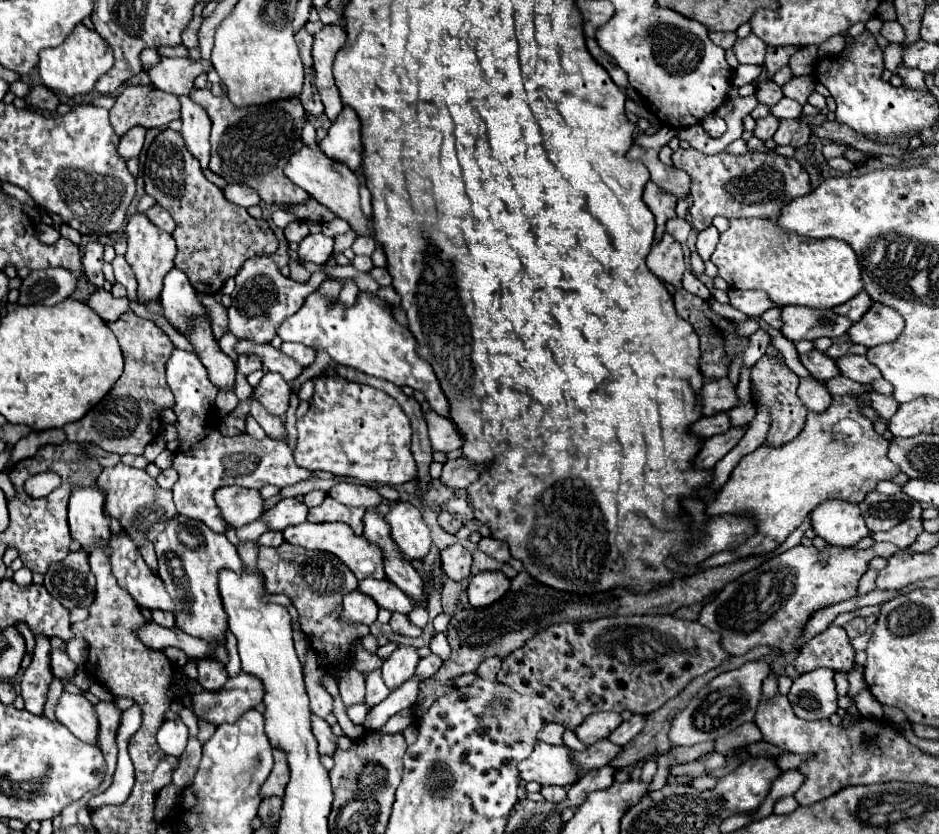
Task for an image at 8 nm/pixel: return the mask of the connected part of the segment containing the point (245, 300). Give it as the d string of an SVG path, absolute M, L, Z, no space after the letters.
M254 256L246 260L236 274L236 288L232 292L232 306L228 308L228 330L238 338L238 340L250 340L256 344L268 344L274 336L278 326L292 314L300 310L304 304L306 296L310 292L316 292L322 280L328 276L324 272L312 274L312 278L306 284L298 284L292 278L284 278L274 264L270 256Z

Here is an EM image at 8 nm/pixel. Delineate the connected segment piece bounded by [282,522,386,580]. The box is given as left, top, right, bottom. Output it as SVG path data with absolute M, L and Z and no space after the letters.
M304 522L302 524L288 526L282 530L284 540L308 550L322 550L322 552L330 552L334 556L338 556L352 572L358 580L364 580L368 576L376 576L378 578L386 578L384 574L384 564L382 564L382 550L368 542L364 536L356 536L352 532L350 526L346 526L343 522L328 522L328 523L310 523Z

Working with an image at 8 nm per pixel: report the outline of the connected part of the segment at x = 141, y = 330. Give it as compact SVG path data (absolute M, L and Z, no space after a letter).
M126 310L116 322L108 322L108 326L124 352L124 374L98 406L62 430L68 442L90 440L106 452L144 454L144 448L160 430L160 410L174 406L174 396L166 384L166 362L174 344L154 322L138 318L132 310Z

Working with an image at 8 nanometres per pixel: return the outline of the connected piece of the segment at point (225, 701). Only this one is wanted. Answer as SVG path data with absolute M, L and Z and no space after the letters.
M240 672L236 678L228 678L218 692L192 694L192 710L198 718L214 726L224 722L234 724L244 712L262 702L262 692L258 678Z

